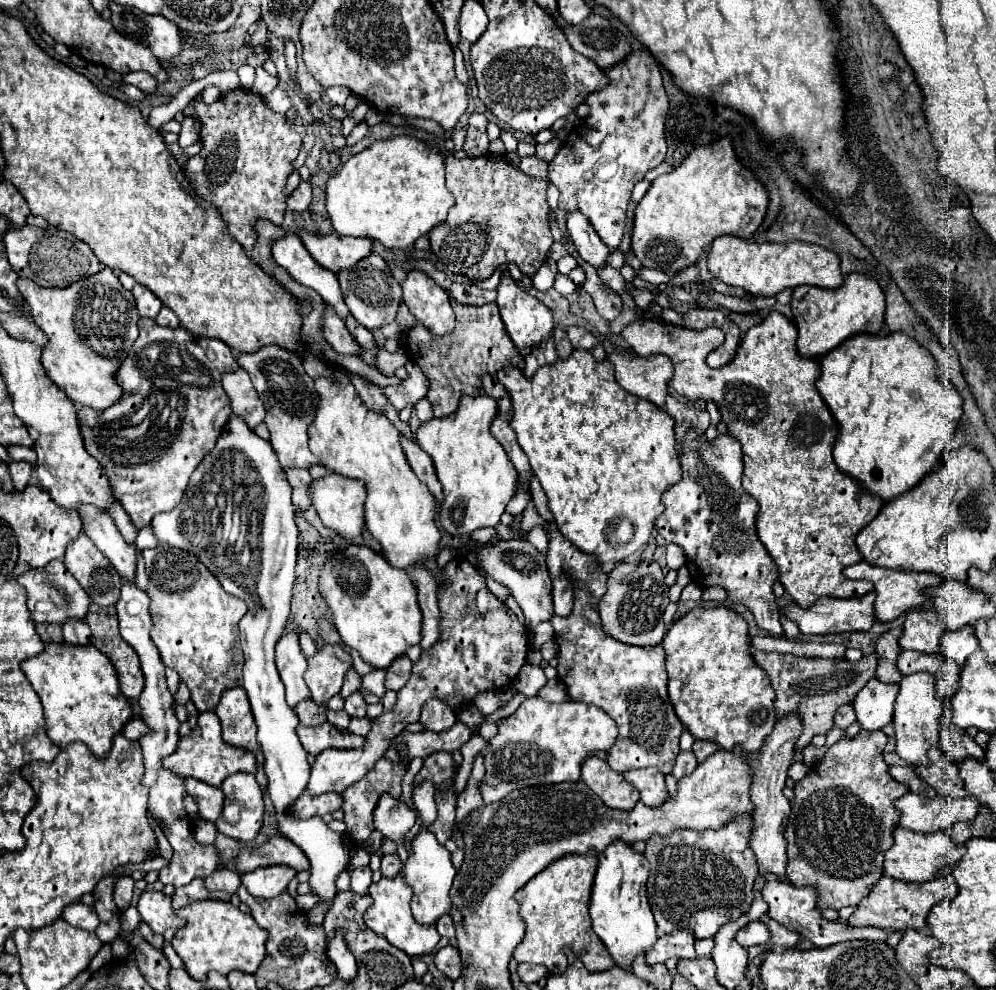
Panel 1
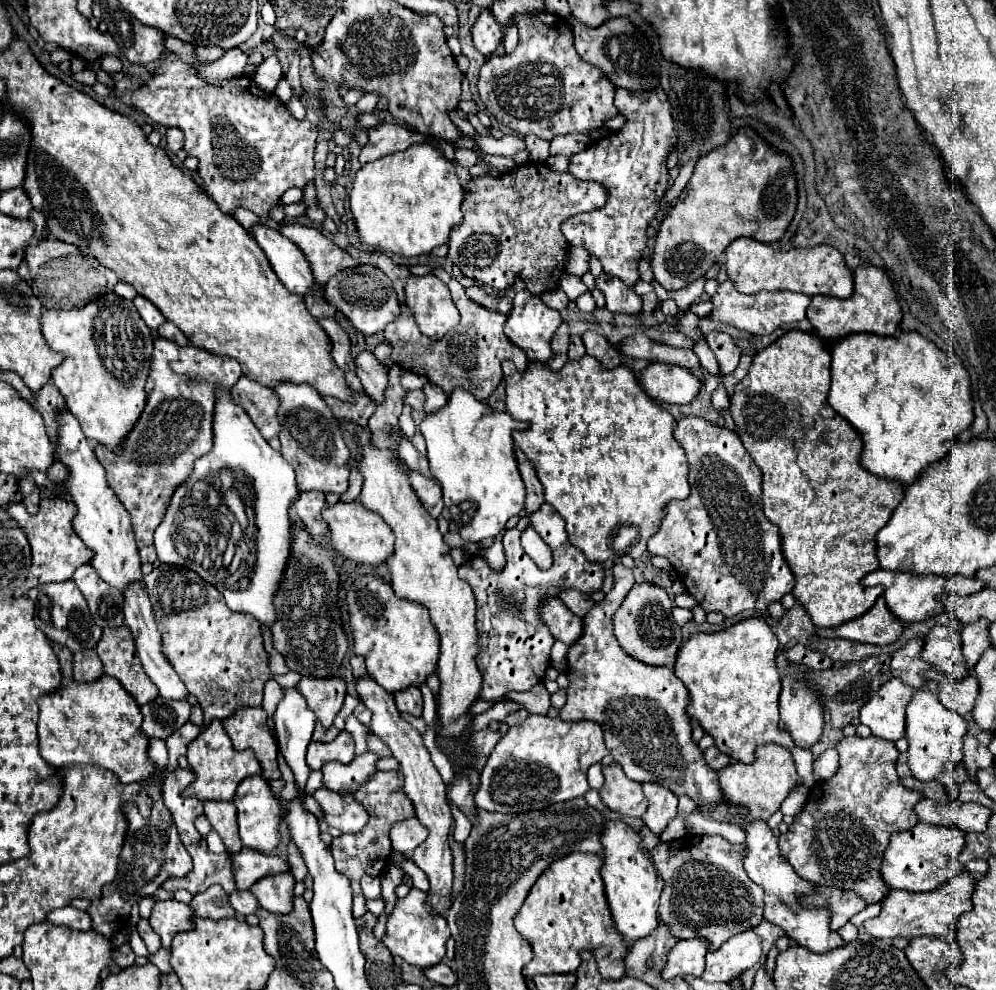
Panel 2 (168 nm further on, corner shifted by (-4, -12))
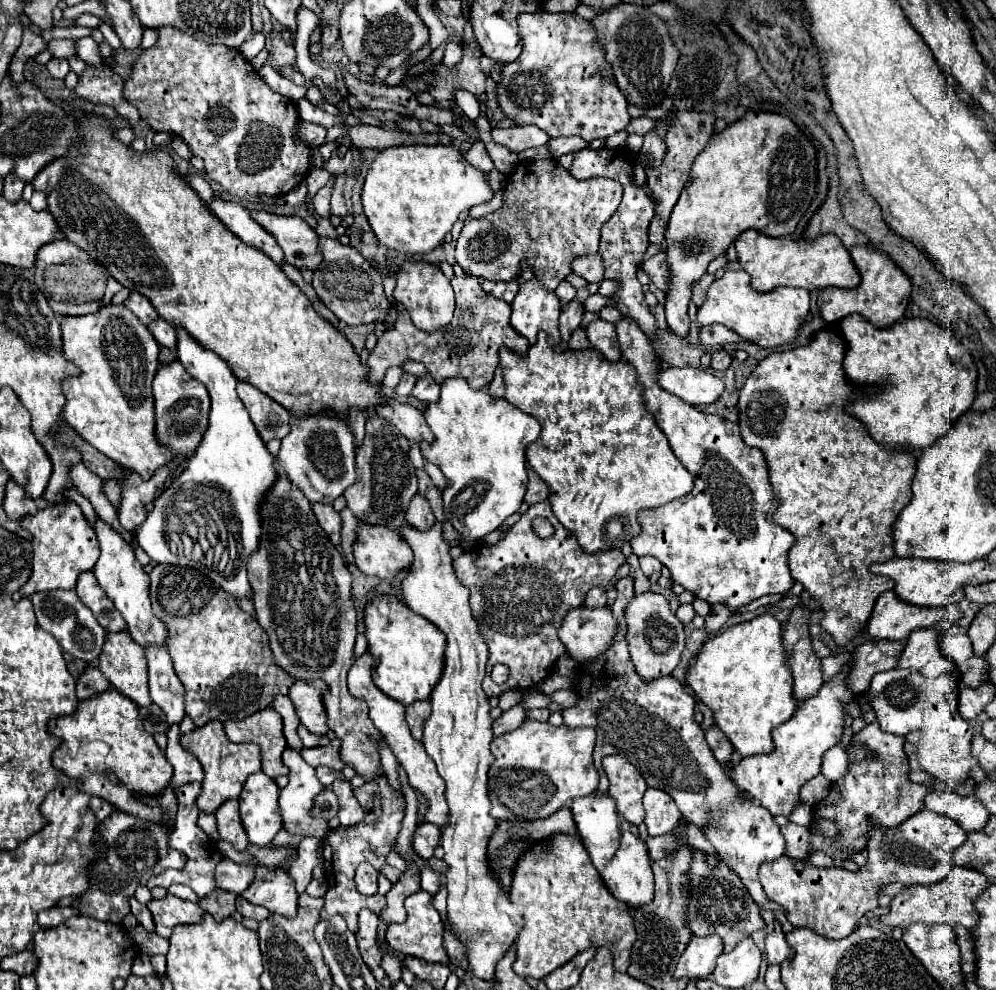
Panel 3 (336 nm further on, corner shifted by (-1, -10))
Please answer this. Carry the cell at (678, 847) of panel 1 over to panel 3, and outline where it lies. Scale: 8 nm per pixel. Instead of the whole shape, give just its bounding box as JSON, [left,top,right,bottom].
[688,850,764,952]

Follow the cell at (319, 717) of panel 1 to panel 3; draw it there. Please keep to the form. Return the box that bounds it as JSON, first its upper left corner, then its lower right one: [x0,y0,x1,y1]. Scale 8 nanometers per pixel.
[298,726,330,748]

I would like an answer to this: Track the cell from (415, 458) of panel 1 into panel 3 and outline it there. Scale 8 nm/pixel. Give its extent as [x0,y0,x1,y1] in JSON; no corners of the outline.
[406,496,434,530]

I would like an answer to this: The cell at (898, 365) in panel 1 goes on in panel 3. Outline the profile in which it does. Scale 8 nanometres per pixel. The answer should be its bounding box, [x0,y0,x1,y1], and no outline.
[840,314,978,452]

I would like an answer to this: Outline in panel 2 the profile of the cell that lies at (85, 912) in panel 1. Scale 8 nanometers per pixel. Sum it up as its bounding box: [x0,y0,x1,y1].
[47,906,91,932]

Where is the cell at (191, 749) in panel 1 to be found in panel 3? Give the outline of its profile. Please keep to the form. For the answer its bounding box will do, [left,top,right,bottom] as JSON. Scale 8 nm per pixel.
[180,720,262,814]

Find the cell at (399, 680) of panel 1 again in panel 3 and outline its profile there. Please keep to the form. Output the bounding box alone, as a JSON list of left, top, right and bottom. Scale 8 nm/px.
[406,702,432,740]

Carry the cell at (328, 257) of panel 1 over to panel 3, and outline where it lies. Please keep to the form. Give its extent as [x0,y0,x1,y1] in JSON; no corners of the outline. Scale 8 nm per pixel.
[250,210,322,270]

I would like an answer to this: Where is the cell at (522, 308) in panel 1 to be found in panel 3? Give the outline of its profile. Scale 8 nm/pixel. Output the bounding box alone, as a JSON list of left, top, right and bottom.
[512,264,560,346]

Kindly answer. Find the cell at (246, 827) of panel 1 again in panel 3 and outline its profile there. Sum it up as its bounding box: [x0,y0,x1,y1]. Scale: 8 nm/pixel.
[240,772,282,846]

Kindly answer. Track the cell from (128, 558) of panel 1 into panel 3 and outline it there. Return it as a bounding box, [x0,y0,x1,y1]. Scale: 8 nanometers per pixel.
[146,648,184,726]

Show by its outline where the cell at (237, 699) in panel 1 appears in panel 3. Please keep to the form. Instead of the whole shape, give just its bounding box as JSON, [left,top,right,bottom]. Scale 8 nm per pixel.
[224,708,288,778]

